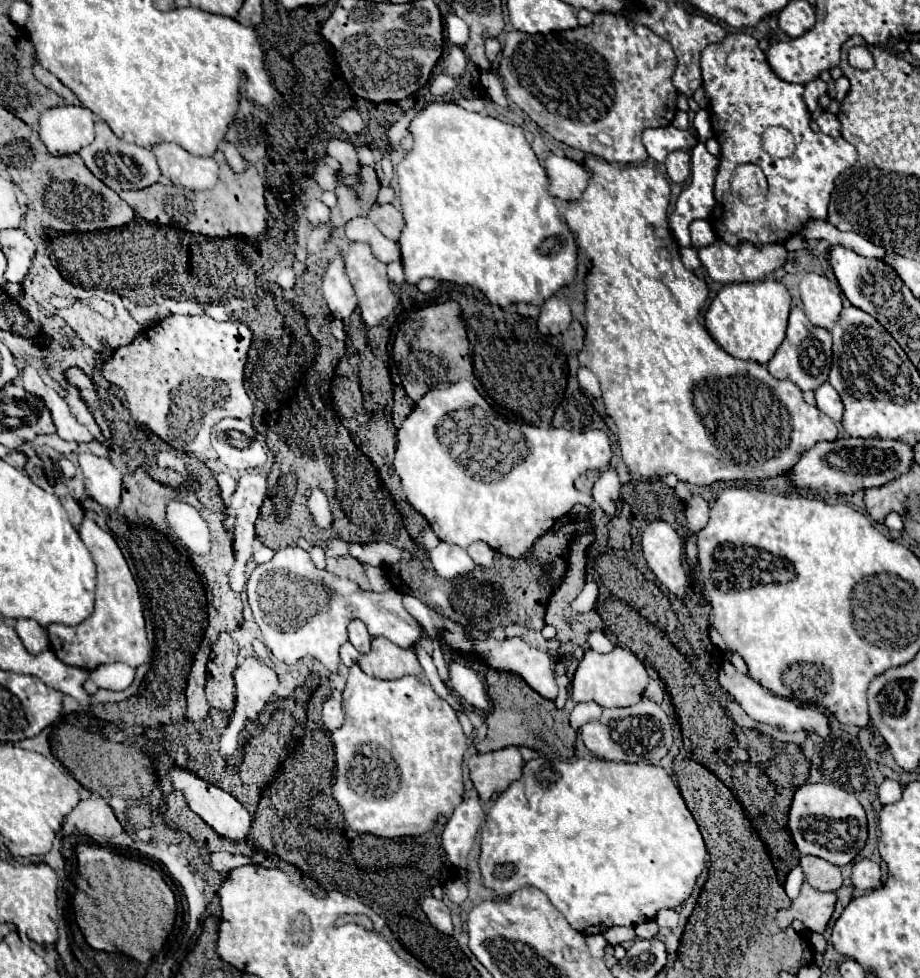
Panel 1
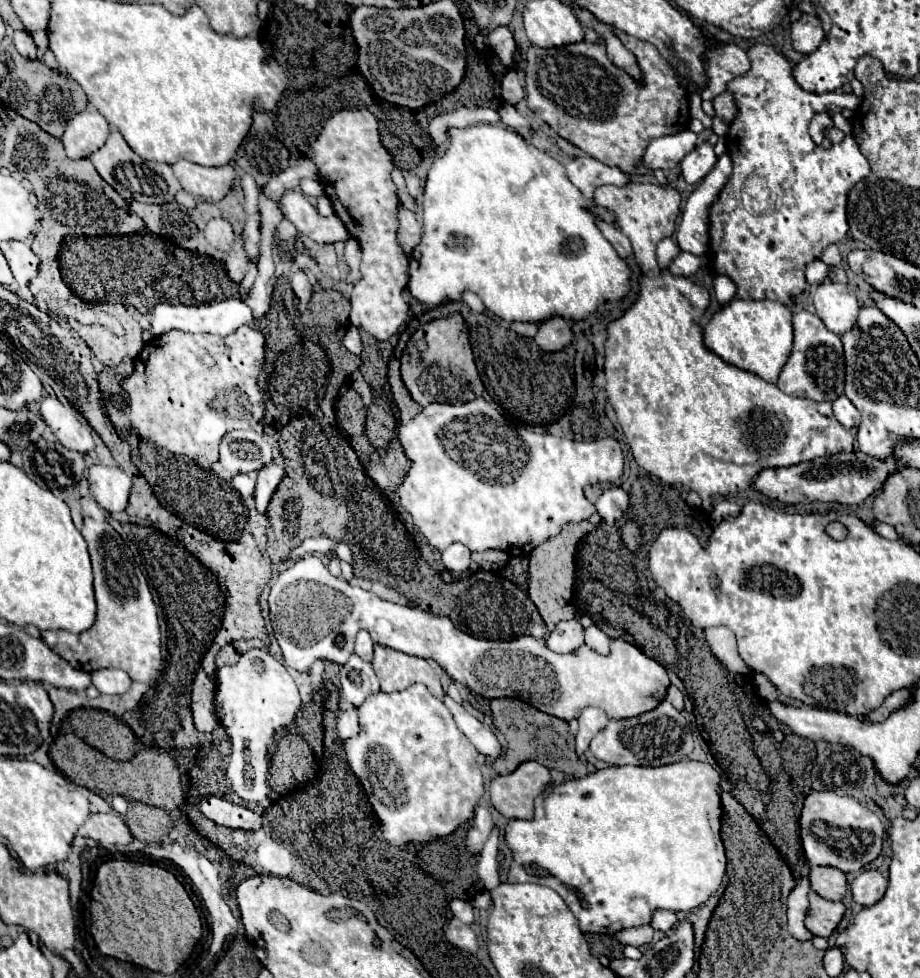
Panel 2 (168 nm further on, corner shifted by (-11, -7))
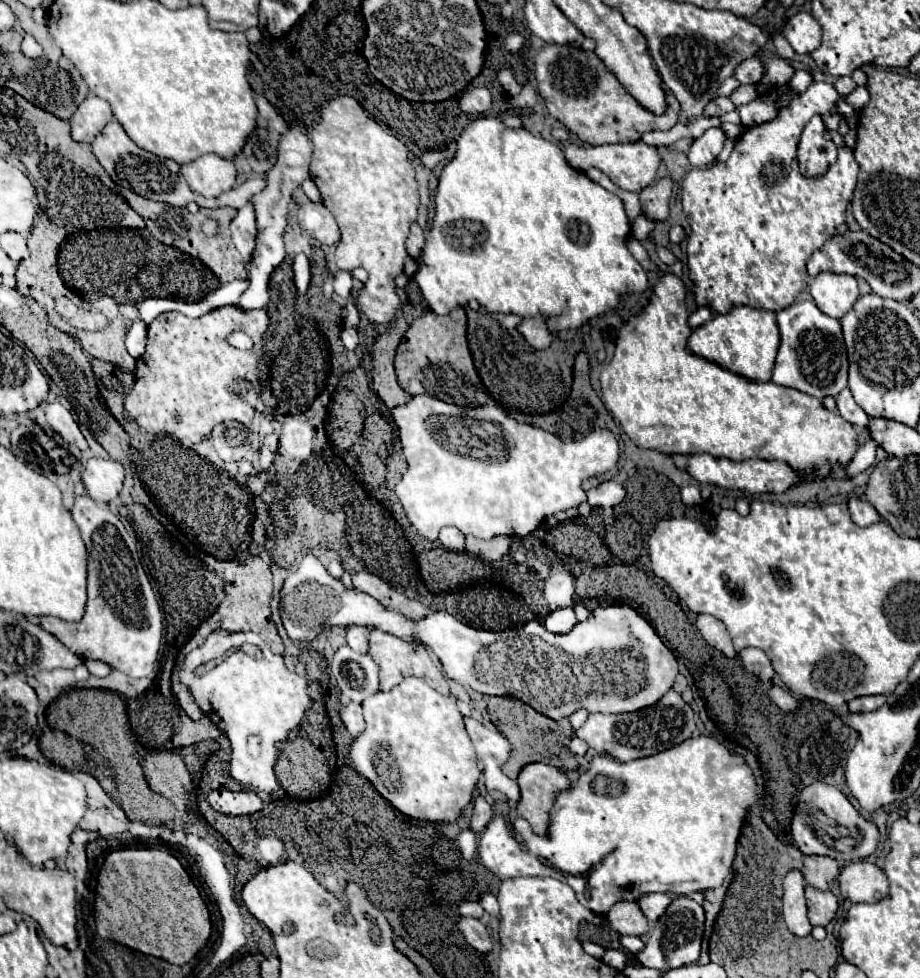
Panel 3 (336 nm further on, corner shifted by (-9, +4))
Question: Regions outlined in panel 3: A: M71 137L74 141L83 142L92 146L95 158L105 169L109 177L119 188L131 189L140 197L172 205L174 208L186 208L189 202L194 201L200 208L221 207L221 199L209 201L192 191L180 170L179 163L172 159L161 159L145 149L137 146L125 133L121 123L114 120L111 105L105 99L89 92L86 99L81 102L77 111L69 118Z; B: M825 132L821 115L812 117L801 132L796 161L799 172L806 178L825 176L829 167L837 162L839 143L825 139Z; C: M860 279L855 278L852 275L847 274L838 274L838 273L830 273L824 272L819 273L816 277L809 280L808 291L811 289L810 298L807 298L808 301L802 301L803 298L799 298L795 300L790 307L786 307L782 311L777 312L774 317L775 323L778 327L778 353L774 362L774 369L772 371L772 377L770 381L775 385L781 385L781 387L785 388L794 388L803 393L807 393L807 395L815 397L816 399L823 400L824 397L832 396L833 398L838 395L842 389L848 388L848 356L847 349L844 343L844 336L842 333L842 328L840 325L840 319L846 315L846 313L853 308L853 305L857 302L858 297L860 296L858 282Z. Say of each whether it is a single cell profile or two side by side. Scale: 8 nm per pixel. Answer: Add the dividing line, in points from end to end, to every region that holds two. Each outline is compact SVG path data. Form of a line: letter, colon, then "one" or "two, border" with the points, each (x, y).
A: two, border (114, 120), (111, 120), (90, 143)
B: one
C: two, border (810, 297), (821, 311), (839, 320)

